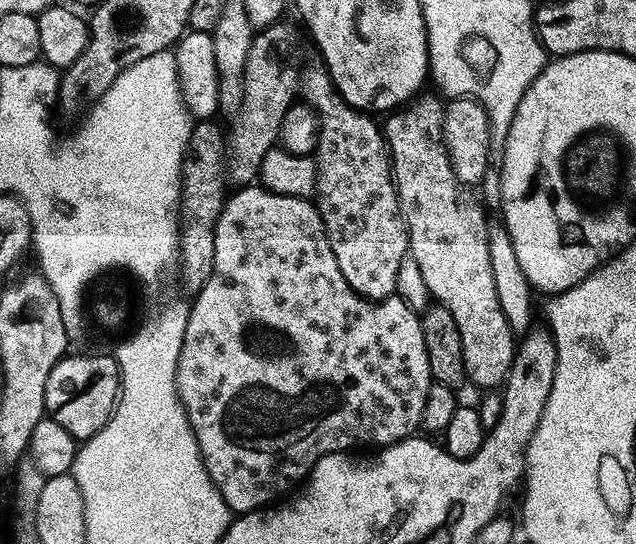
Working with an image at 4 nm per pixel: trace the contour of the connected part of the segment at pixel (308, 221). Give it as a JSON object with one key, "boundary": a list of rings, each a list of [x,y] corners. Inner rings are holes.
{"boundary":[[[241,186],[236,191],[234,196],[232,193],[226,199],[225,208],[215,226],[213,273],[204,288],[192,297],[193,308],[188,309],[189,317],[185,323],[183,346],[179,350],[177,363],[177,393],[185,407],[211,482],[227,502],[230,513],[244,514],[264,509],[292,493],[308,477],[319,458],[327,454],[361,450],[364,449],[361,448],[364,444],[384,446],[408,440],[421,428],[424,403],[427,402],[433,376],[428,368],[419,312],[397,294],[388,296],[385,300],[367,300],[351,290],[347,278],[343,278],[343,270],[339,270],[339,262],[335,262],[335,254],[331,250],[331,242],[325,233],[316,203],[269,192],[262,186]]]}

